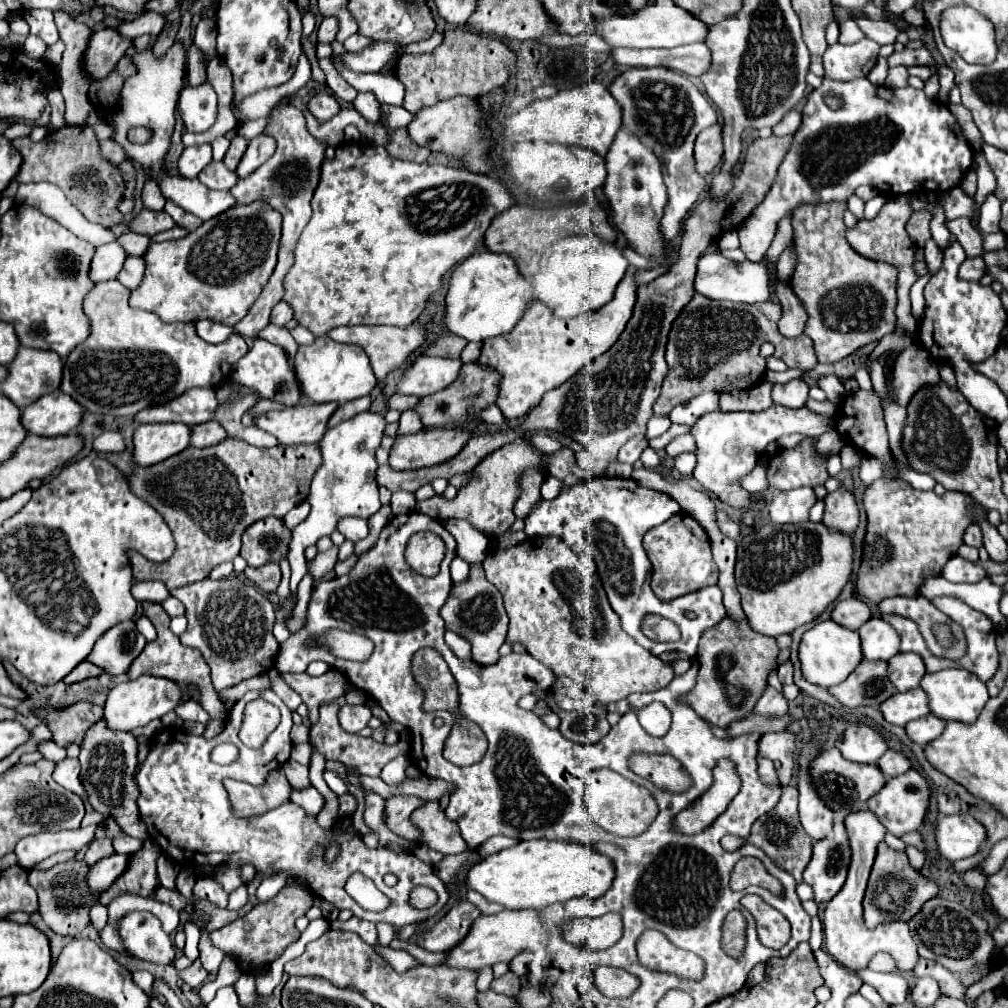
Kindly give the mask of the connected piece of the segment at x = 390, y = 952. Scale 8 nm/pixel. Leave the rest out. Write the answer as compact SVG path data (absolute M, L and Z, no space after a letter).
M374 944L372 946L376 950L378 956L382 956L396 972L406 972L410 968L414 968L418 962L404 950L394 950L394 948L388 948L388 946L380 946L380 944Z

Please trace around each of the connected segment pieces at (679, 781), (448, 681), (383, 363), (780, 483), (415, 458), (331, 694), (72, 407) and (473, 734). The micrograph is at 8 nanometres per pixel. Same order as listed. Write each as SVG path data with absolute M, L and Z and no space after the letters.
M632 754L628 766L638 776L650 780L656 788L668 792L686 792L692 786L690 774L684 766L668 754Z
M422 648L412 658L412 674L424 692L424 710L456 710L458 690L444 658L434 648Z
M412 324L408 328L384 328L384 326L342 326L336 330L330 330L328 336L342 344L356 344L364 346L364 352L370 358L372 370L378 378L386 378L388 372L392 372L396 366L400 366L412 350L416 350L424 342L424 330L418 324Z
M804 440L792 450L780 450L768 464L770 488L792 490L800 486L818 486L828 480L826 462L816 458L812 440Z
M432 428L420 434L396 438L390 452L390 466L396 470L418 470L438 466L456 454L474 438L466 428Z
M330 670L324 673L319 678L312 678L308 674L282 674L282 678L286 680L286 684L290 688L294 688L300 696L302 696L302 702L308 706L310 710L310 720L316 722L318 718L318 708L322 704L330 704L330 702L338 702L344 694L346 694L346 678L337 671Z
M54 390L22 410L20 422L26 432L36 436L62 436L76 430L82 408L76 400Z
M458 722L444 744L444 758L456 766L476 764L486 754L486 738L472 722Z

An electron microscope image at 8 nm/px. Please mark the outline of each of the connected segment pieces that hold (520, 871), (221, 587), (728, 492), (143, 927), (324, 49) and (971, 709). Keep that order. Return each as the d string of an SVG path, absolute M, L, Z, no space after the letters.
M528 840L518 842L506 850L482 858L464 874L468 890L482 894L488 902L502 904L508 910L542 910L548 904L564 902L576 896L598 898L614 878L612 864L602 854L588 846L574 846L570 842Z
M240 578L200 580L196 584L170 590L186 608L188 628L180 636L182 644L198 648L212 670L212 684L216 690L234 686L246 678L266 674L274 668L278 658L278 642L272 634L274 606L264 592Z
M770 406L764 412L708 412L696 420L690 428L690 434L696 440L696 468L694 478L720 502L730 508L748 510L752 506L752 494L740 486L740 480L748 476L760 456L766 452L768 444L776 442L784 434L806 434L806 436L820 436L834 428L834 418L820 416L810 412L808 408L786 408L786 406Z
M130 912L120 918L116 930L132 956L154 964L170 964L174 960L176 948L154 914Z
M374 42L370 48L356 52L356 54L334 54L328 44L318 44L318 60L328 58L334 66L340 62L344 68L356 72L356 74L368 74L368 72L378 72L398 50L398 44L390 42Z
M948 668L948 670L940 670L940 672L932 672L932 674L924 674L920 688L926 692L928 696L928 708L934 716L950 722L964 722L964 724L972 724L978 714L982 712L986 700L988 700L988 690L984 686L984 682L980 682L972 672L960 670L960 668Z

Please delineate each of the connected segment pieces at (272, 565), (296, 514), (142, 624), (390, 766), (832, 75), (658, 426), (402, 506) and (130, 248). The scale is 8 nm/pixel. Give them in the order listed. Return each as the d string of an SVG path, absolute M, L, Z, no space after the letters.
M268 562L266 566L258 566L258 568L246 568L244 576L254 582L258 588L262 588L264 592L274 592L280 584L280 568L278 562Z
M302 502L300 506L296 506L296 508L292 508L284 518L282 518L282 522L284 522L284 526L288 528L288 530L292 530L296 524L300 524L306 516L308 516L308 512L310 512L310 506L308 506L308 502Z
M140 616L140 618L136 620L136 626L138 626L138 630L140 630L148 640L154 640L154 638L156 638L156 630L154 630L154 626L152 626L152 622L150 622L148 616Z
M398 756L398 758L390 760L390 762L384 766L384 770L382 770L380 776L382 776L388 784L398 784L398 782L402 782L402 778L406 778L406 776L404 776L404 770L406 770L408 764L410 764L410 760L408 760L406 756Z
M868 38L850 46L844 44L828 46L824 52L826 78L842 80L842 82L866 78L870 70L876 66L878 52L880 52L880 44Z
M652 416L650 418L650 422L648 422L648 432L646 432L646 436L648 438L654 438L654 436L660 436L660 434L664 434L668 428L670 428L670 418L668 416Z
M396 492L396 494L392 494L390 506L392 506L392 514L404 514L408 510L414 510L416 498L410 492Z
M124 232L122 236L118 236L118 242L126 250L128 256L144 256L146 248L150 246L148 236L140 236L140 234L132 234L132 232Z

